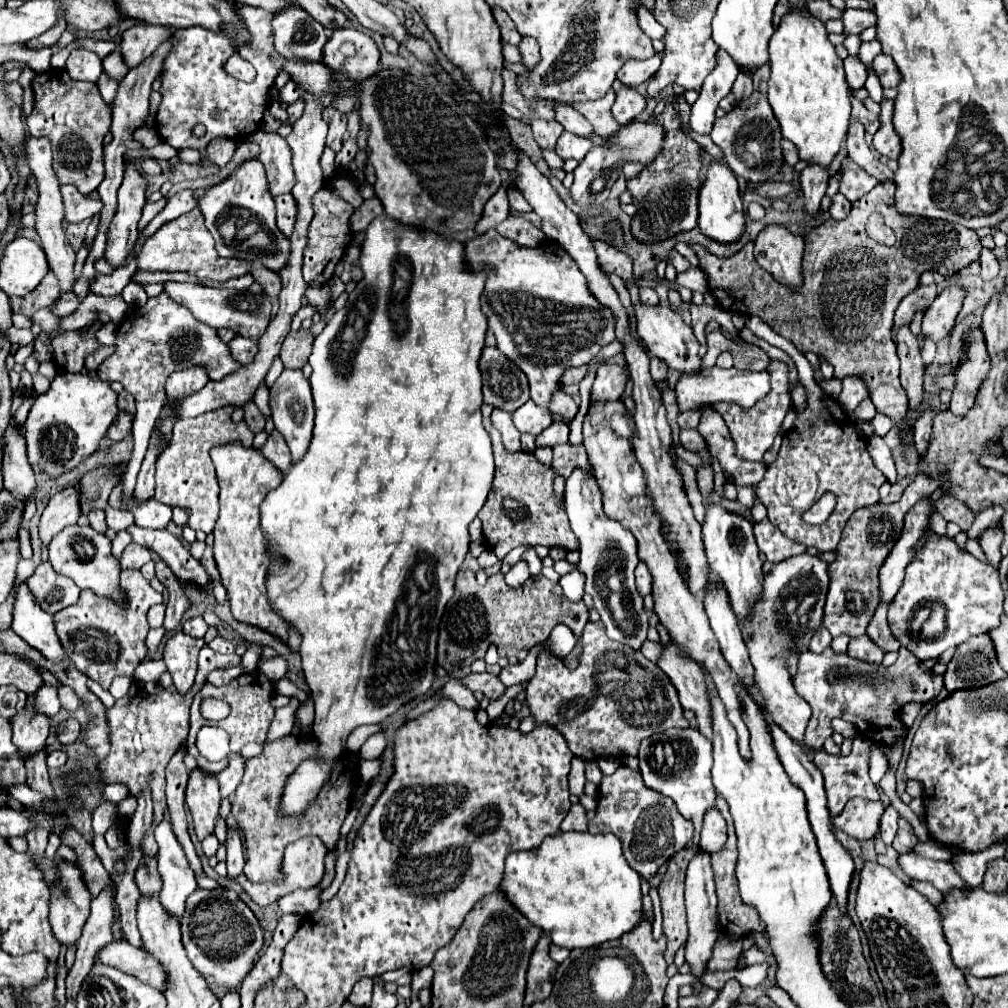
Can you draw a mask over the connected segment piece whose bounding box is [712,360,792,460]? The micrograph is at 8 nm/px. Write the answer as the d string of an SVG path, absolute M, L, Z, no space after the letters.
M770 360L766 372L770 372L770 392L766 394L766 398L758 400L758 404L754 404L752 408L740 408L734 402L718 402L712 404L712 410L720 412L724 422L730 428L730 434L734 436L734 444L736 450L742 458L748 460L762 460L764 452L772 446L778 428L782 426L782 420L792 404L790 400L790 380L788 380L788 366L782 360Z

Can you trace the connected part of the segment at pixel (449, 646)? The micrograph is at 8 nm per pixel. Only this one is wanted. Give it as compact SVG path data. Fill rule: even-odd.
M460 570L458 578L456 578L456 594L452 596L452 600L446 606L446 614L442 618L440 624L440 638L438 638L438 666L442 666L444 670L452 670L454 666L462 666L466 662L470 662L472 658L484 658L486 650L490 644L494 644L500 652L500 656L516 656L520 650L530 650L536 644L544 642L548 638L548 634L552 632L552 628L556 624L566 624L574 634L578 644L574 646L574 650L566 656L566 666L570 670L574 670L578 666L578 656L582 652L582 644L580 644L580 636L582 636L585 625L589 622L589 612L586 604L582 600L580 602L570 602L562 588L556 582L550 582L544 576L532 576L528 578L522 586L518 588L510 588L504 582L504 576L492 574L484 586L476 584L474 572L472 570Z

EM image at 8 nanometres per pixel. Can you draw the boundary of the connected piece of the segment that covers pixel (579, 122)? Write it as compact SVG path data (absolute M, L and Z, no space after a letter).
M556 104L556 120L564 126L564 130L576 134L576 136L586 136L592 138L596 132L592 124L570 104Z

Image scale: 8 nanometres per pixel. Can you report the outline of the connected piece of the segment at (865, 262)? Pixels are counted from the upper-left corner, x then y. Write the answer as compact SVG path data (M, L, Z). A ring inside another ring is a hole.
M892 182L878 184L862 200L852 204L852 212L844 220L830 218L820 228L804 234L804 240L806 240L804 266L802 266L804 284L798 292L790 292L788 286L776 282L766 270L758 266L752 254L752 246L754 246L752 242L748 242L738 254L730 258L716 258L698 244L692 244L692 248L696 250L700 264L704 268L704 274L708 276L710 290L722 308L726 308L728 312L736 312L736 314L744 312L746 316L760 316L774 332L792 340L800 352L814 352L818 356L828 358L828 362L834 366L834 374L840 380L846 376L858 376L862 382L866 382L870 400L874 402L876 410L880 414L886 414L892 420L892 424L900 430L900 436L906 438L910 434L910 426L906 418L908 400L906 400L904 388L900 386L900 378L898 378L900 360L896 356L896 346L890 338L892 316L900 300L918 286L922 272L938 270L944 276L958 274L962 268L970 266L972 262L980 258L982 246L980 246L980 238L976 236L976 232L962 224L898 214L894 206L894 188L896 186ZM876 210L890 210L890 228L898 234L898 242L892 248L874 242L872 238L868 238L864 230L866 216Z

